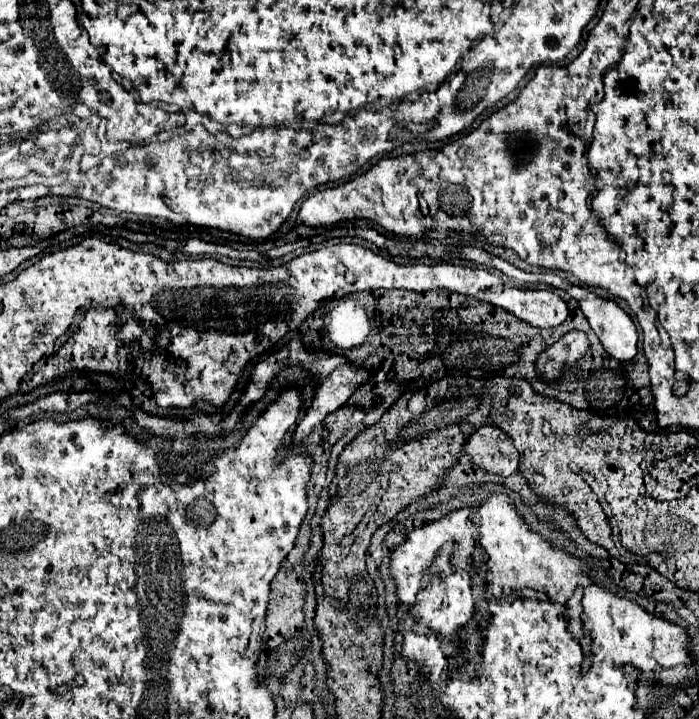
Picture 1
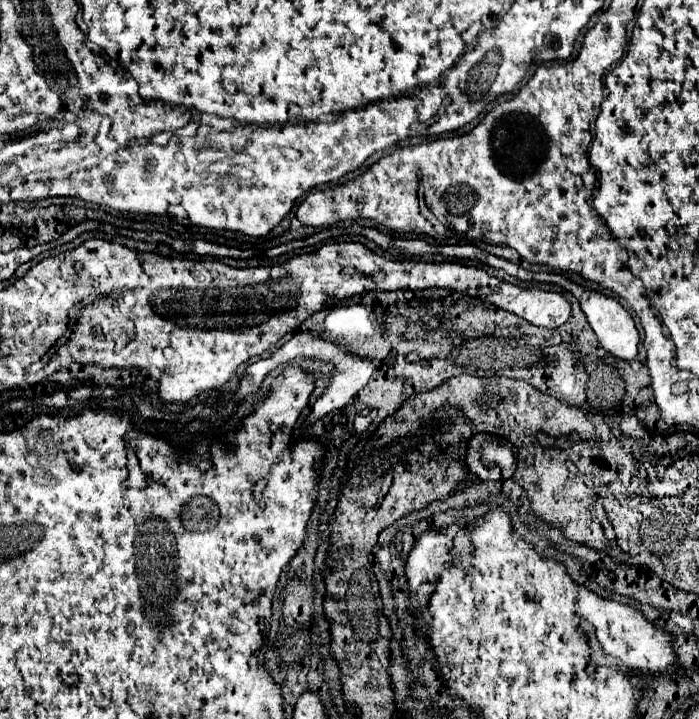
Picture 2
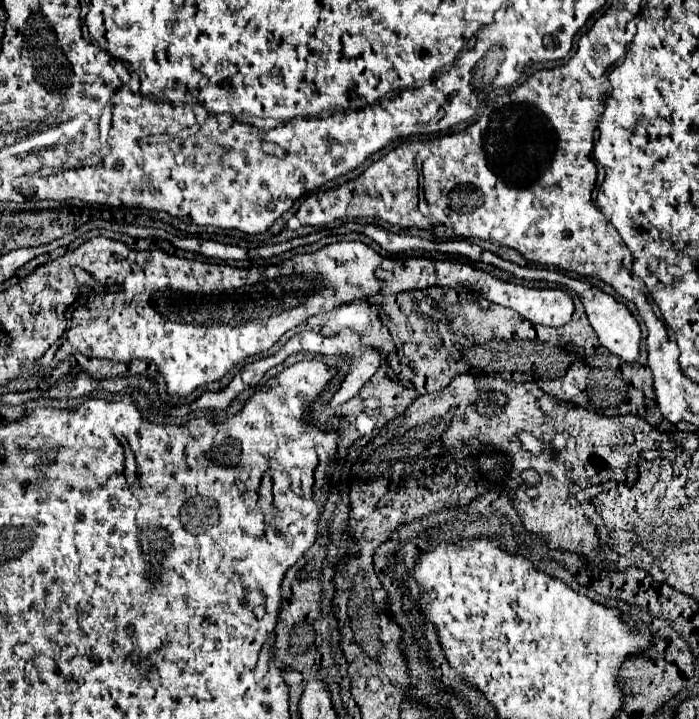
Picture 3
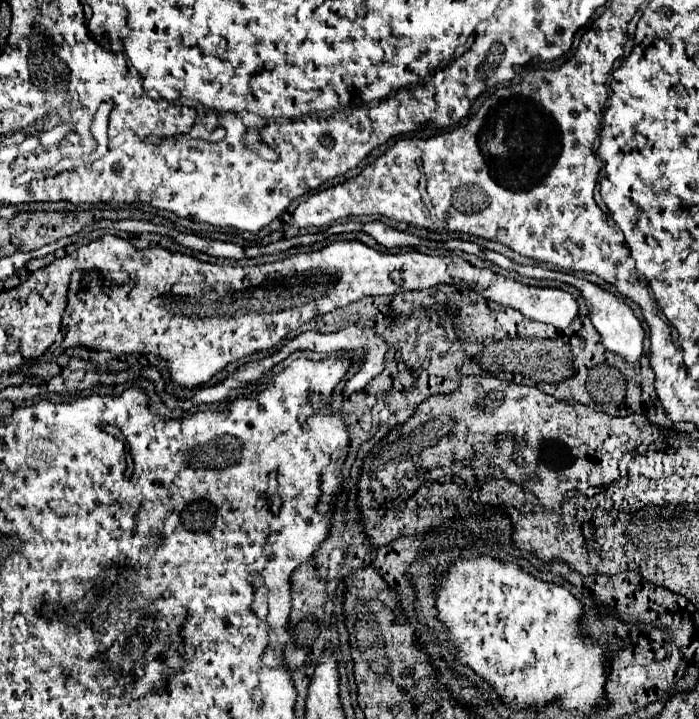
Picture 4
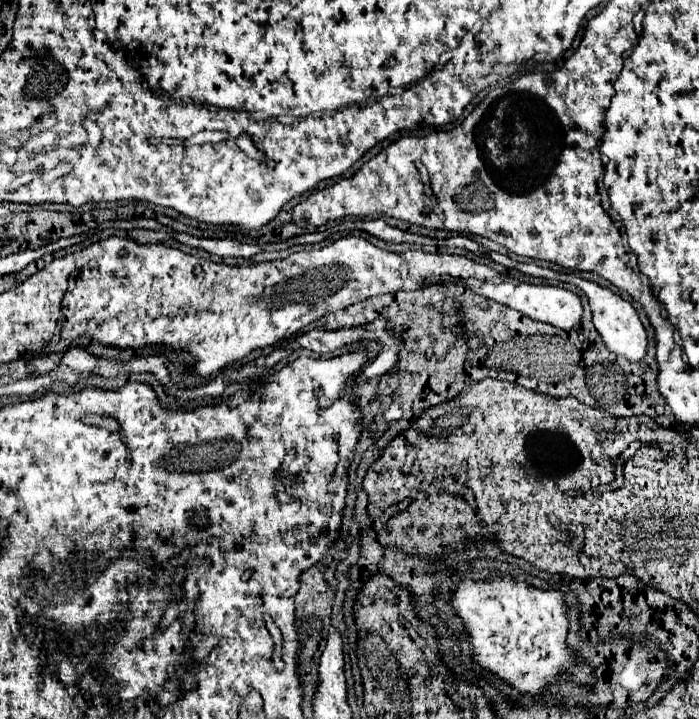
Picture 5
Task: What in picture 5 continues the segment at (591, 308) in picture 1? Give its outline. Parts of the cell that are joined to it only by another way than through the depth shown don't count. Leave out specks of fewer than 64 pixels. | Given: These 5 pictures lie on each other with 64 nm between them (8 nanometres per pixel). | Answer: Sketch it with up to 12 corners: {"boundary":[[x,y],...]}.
{"boundary":[[490,260],[526,276],[570,282],[586,294],[606,348],[630,362],[646,356],[648,336],[636,310],[612,290],[574,274]]}

